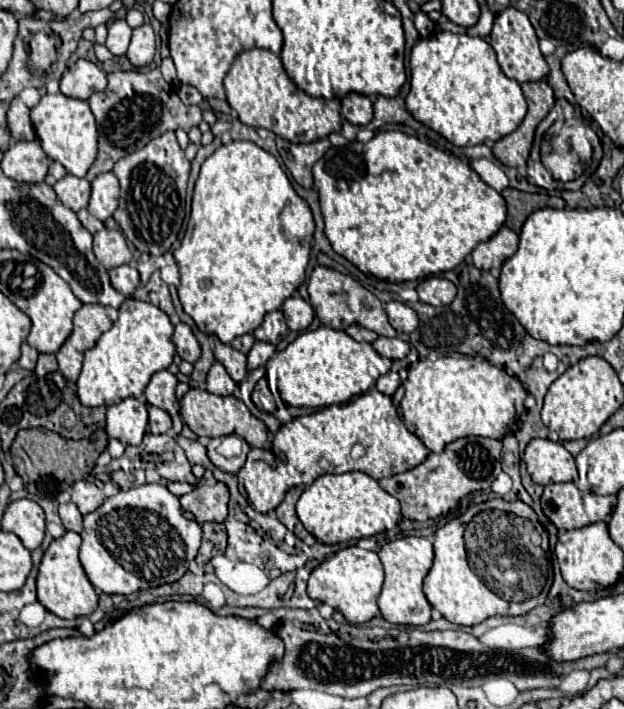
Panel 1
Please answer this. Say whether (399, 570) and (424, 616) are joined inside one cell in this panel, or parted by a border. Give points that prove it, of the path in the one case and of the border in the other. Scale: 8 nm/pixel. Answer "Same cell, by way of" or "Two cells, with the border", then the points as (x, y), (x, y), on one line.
Same cell, by way of (410, 585), (426, 613)

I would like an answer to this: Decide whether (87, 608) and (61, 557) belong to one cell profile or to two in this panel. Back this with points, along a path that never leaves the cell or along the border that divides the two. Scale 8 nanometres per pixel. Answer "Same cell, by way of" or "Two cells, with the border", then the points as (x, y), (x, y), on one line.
Same cell, by way of (62, 585)

